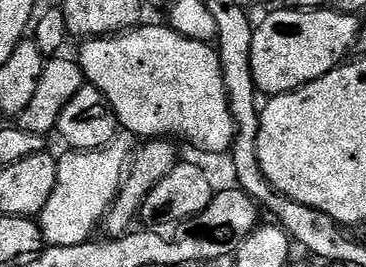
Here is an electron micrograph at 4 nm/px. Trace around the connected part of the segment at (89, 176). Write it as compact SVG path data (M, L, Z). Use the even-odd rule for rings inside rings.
M124 132L99 151L65 151L58 156L57 183L53 196L39 214L44 242L48 246L64 247L88 242L91 233L107 216L122 187L122 177L137 146L136 138Z

